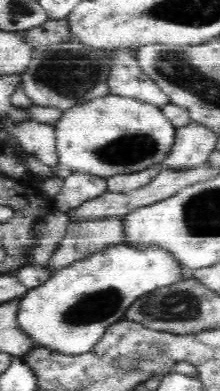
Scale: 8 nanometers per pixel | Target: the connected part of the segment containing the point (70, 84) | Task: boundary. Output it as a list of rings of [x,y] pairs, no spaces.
[[[74,39],[35,49],[31,63],[21,73],[21,87],[33,105],[60,108],[62,111],[107,96],[107,77],[111,53],[115,49],[96,49]]]

